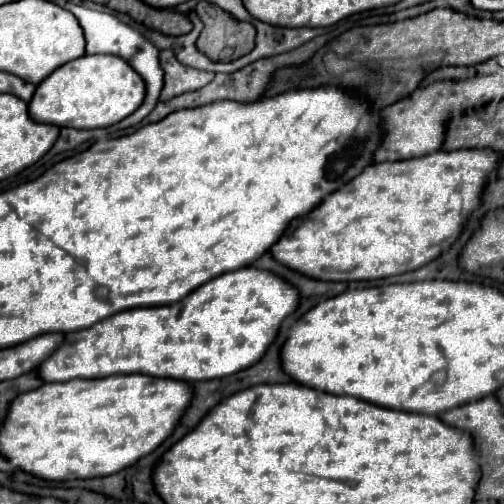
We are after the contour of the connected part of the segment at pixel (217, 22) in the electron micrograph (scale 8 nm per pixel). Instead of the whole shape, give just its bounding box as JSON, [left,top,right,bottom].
[196,2,256,60]

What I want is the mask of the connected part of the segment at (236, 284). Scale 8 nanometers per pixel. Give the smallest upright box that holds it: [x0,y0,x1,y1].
[38,268,298,382]

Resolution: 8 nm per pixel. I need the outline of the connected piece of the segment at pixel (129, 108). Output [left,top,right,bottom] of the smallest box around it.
[28,56,146,128]

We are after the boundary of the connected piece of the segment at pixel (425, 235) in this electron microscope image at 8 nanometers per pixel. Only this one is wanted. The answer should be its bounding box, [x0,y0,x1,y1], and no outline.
[270,150,500,282]

